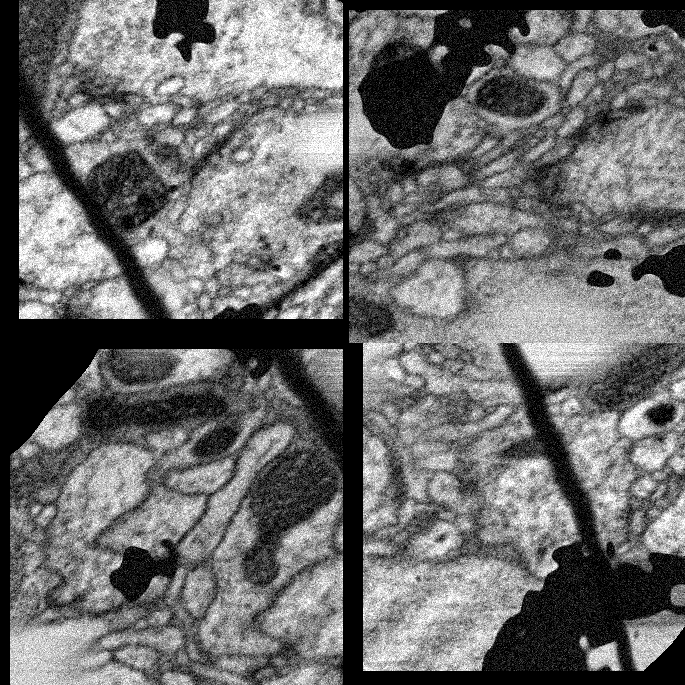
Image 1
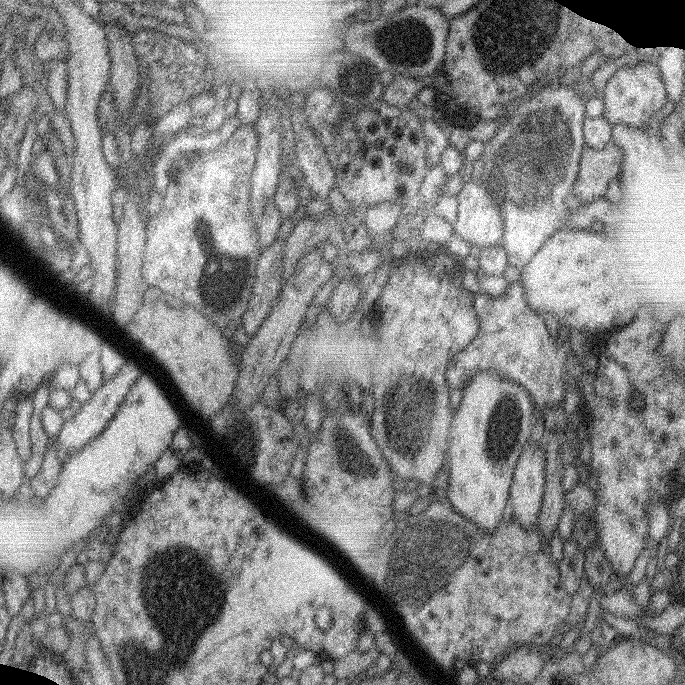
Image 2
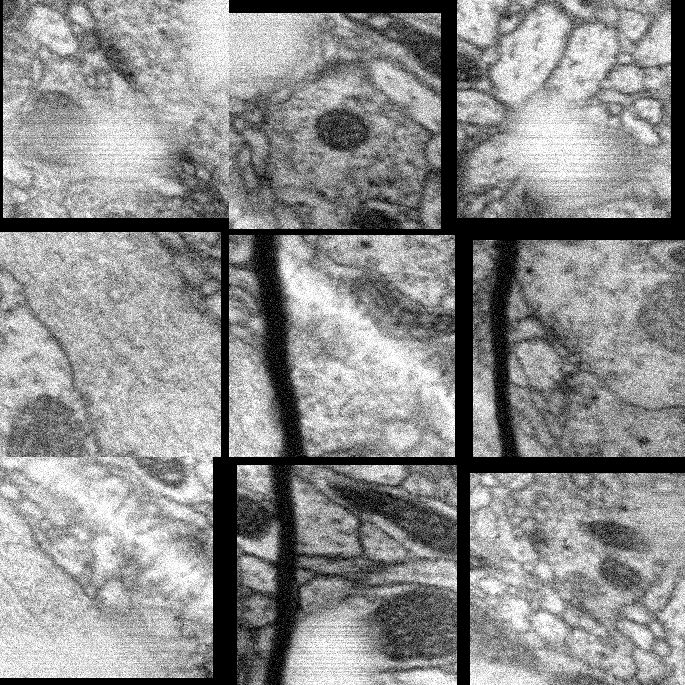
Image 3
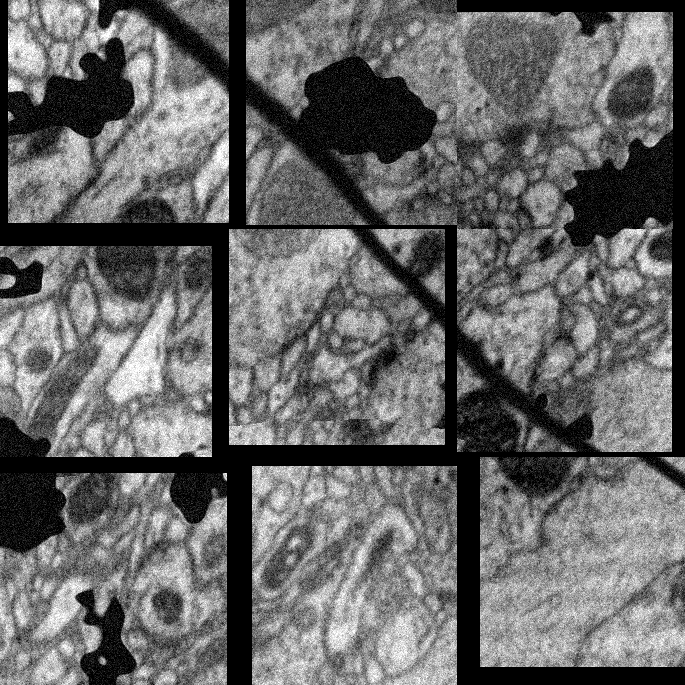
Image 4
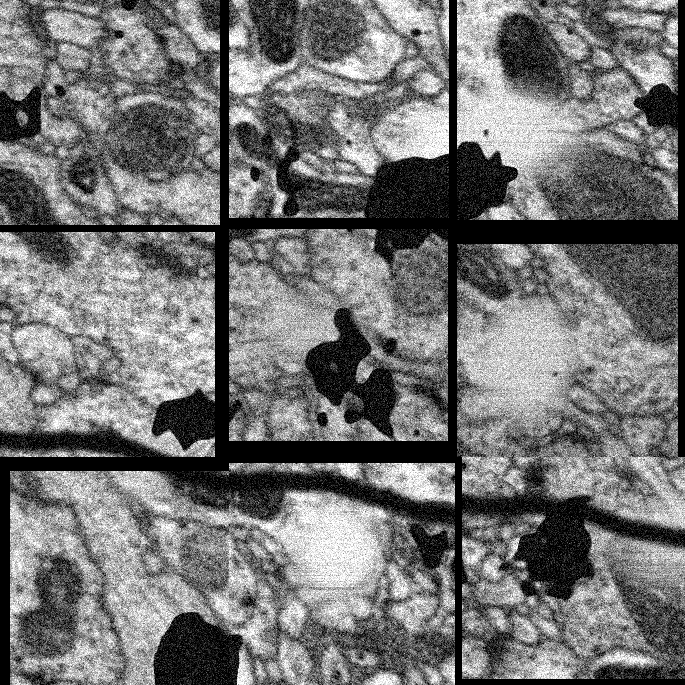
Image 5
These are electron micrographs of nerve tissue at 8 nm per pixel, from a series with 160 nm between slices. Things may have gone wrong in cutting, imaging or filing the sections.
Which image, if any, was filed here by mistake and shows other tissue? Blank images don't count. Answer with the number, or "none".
2

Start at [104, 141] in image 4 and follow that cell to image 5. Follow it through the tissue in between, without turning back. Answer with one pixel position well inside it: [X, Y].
[615, 97]

